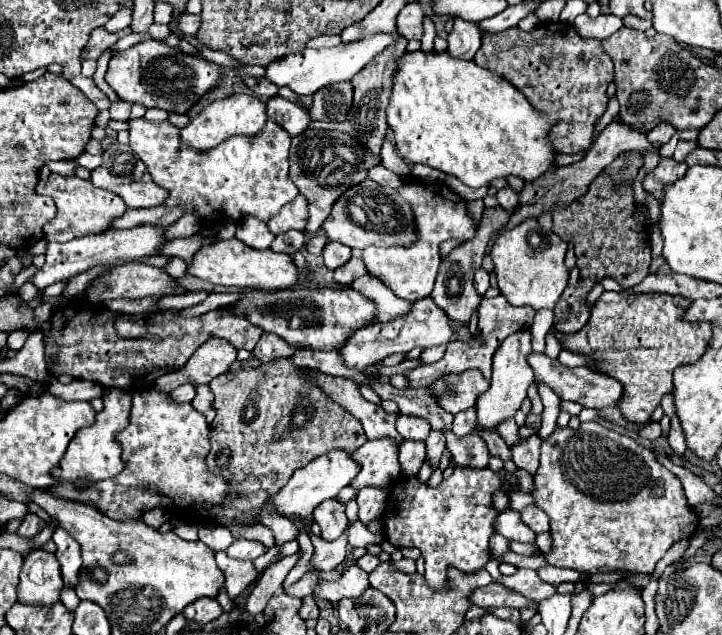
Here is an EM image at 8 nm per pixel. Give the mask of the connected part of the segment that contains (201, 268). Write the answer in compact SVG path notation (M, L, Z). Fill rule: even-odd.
M236 238L200 248L194 254L194 262L188 266L188 274L210 280L216 286L226 286L236 290L246 290L246 288L248 290L286 290L296 286L300 278L300 272L292 260L292 254L284 254L284 252L280 254L270 248L256 250Z

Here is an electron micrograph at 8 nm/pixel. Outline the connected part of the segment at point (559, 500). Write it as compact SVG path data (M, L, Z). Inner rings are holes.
M584 422L578 430L556 426L556 430L542 440L540 468L534 474L534 484L534 502L550 518L552 550L546 554L546 560L552 566L564 566L578 572L586 570L592 574L612 570L652 574L656 562L674 542L692 538L698 530L698 514L686 502L678 476L666 470L652 450L598 422Z

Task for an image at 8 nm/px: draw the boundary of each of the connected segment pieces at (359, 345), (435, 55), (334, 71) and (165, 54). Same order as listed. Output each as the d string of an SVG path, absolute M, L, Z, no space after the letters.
M428 296L428 298L418 300L412 306L412 310L402 318L396 318L396 320L386 322L386 324L374 324L374 326L368 326L368 328L360 328L360 332L356 332L348 340L348 344L344 344L344 348L340 348L340 356L342 356L346 368L364 370L364 368L380 362L382 358L390 356L390 354L408 352L408 350L412 350L416 346L424 350L424 348L432 348L432 346L448 344L448 342L452 342L450 318Z
M416 50L416 52L406 52L404 56L400 56L396 60L396 74L394 74L394 84L392 84L392 96L390 96L390 106L388 106L388 124L396 136L396 150L398 154L416 164L426 164L426 166L432 166L432 168L438 168L446 174L454 174L456 178L460 178L464 184L472 186L472 188L480 188L480 186L488 186L490 180L498 178L498 176L508 176L508 174L514 174L514 176L520 176L522 180L526 182L532 182L536 180L540 174L548 172L550 168L554 168L554 152L552 148L548 146L546 142L546 134L548 130L552 128L552 124L556 122L556 114L540 114L536 112L530 102L524 98L524 94L520 94L520 90L516 90L508 80L500 78L498 74L486 70L486 68L480 68L476 66L474 60L462 60L462 58L454 58L450 56L448 50L444 50L442 54L432 50L432 52L422 52L422 50Z
M380 32L380 34L372 34L372 36L362 36L360 40L354 40L354 42L340 42L334 48L322 48L322 50L304 48L300 52L292 52L278 60L272 60L266 66L264 78L268 78L270 82L274 82L278 86L290 86L298 94L312 96L322 86L352 80L352 76L358 74L368 62L372 62L372 58L376 58L384 48L398 44L398 40L400 40L398 32L390 32L390 34Z
M148 40L128 50L116 52L110 58L106 70L106 82L118 94L120 100L132 104L138 102L144 104L146 108L164 108L168 112L180 112L180 114L184 114L194 102L198 102L204 92L214 88L218 80L220 72L218 68L214 68L214 64L182 54L180 50L174 52L160 40Z

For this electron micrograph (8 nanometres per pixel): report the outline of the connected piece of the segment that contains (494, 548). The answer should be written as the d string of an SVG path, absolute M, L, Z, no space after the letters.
M494 534L492 540L490 540L490 554L496 558L496 560L502 560L502 556L508 552L508 540L502 536L502 534Z

